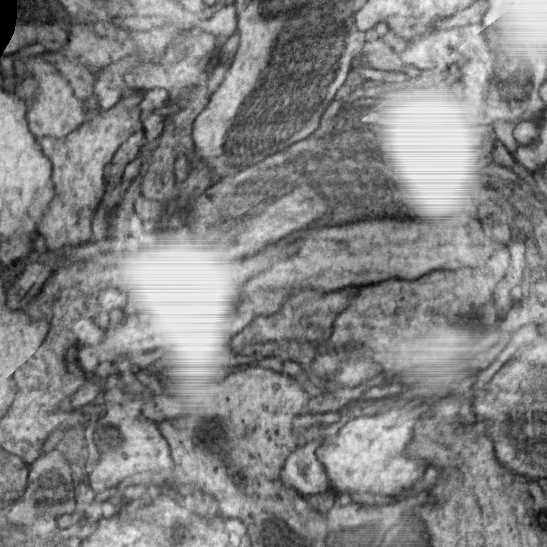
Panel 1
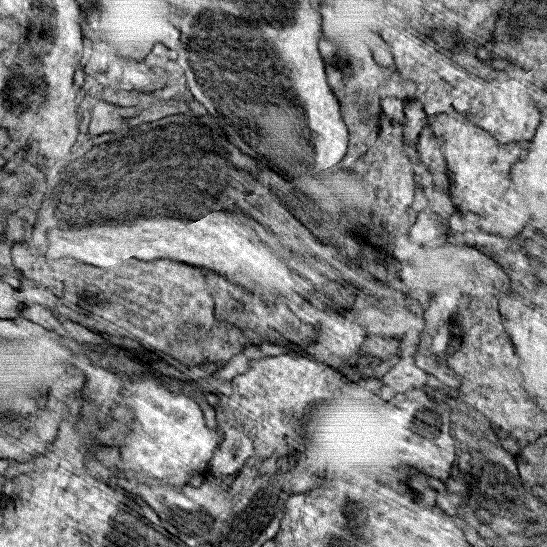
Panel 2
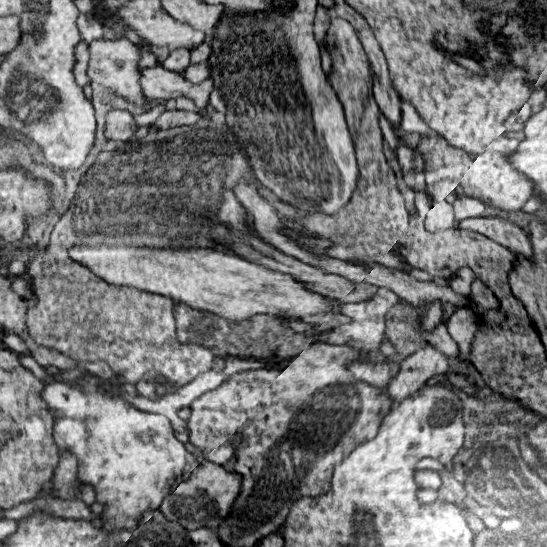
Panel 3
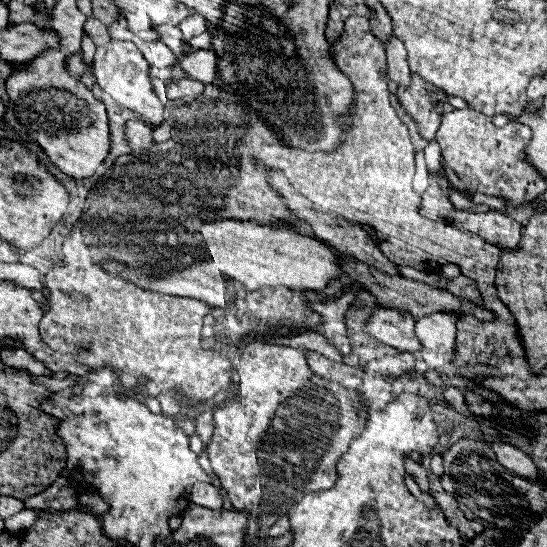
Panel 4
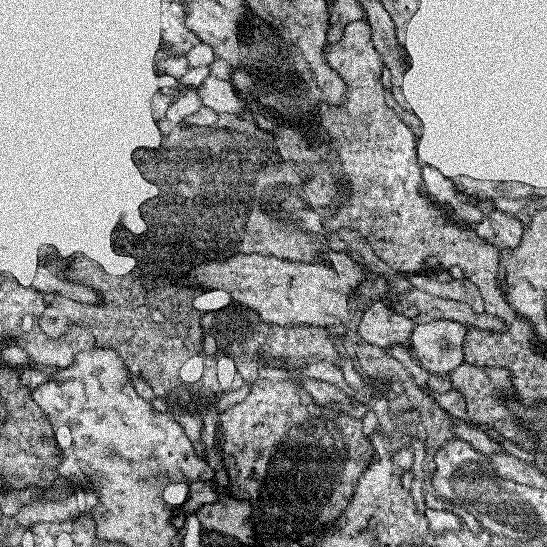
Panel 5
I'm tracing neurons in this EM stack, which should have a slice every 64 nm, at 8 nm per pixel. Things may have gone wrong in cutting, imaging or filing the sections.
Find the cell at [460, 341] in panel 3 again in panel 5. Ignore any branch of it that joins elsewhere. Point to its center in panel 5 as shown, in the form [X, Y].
[439, 345]

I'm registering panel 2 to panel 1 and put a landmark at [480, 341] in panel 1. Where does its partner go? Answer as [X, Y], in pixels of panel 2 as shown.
[82, 316]

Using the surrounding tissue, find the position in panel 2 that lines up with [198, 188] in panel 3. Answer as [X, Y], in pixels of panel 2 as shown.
[204, 168]

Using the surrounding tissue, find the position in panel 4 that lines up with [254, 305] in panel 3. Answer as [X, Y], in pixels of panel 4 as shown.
[258, 271]

